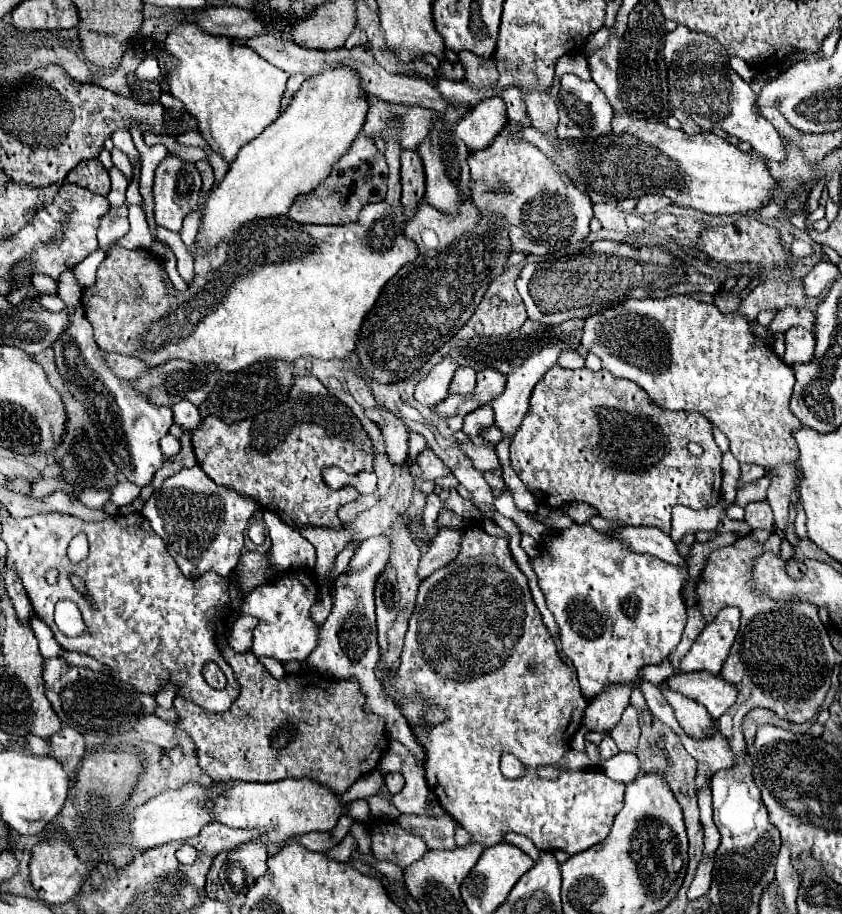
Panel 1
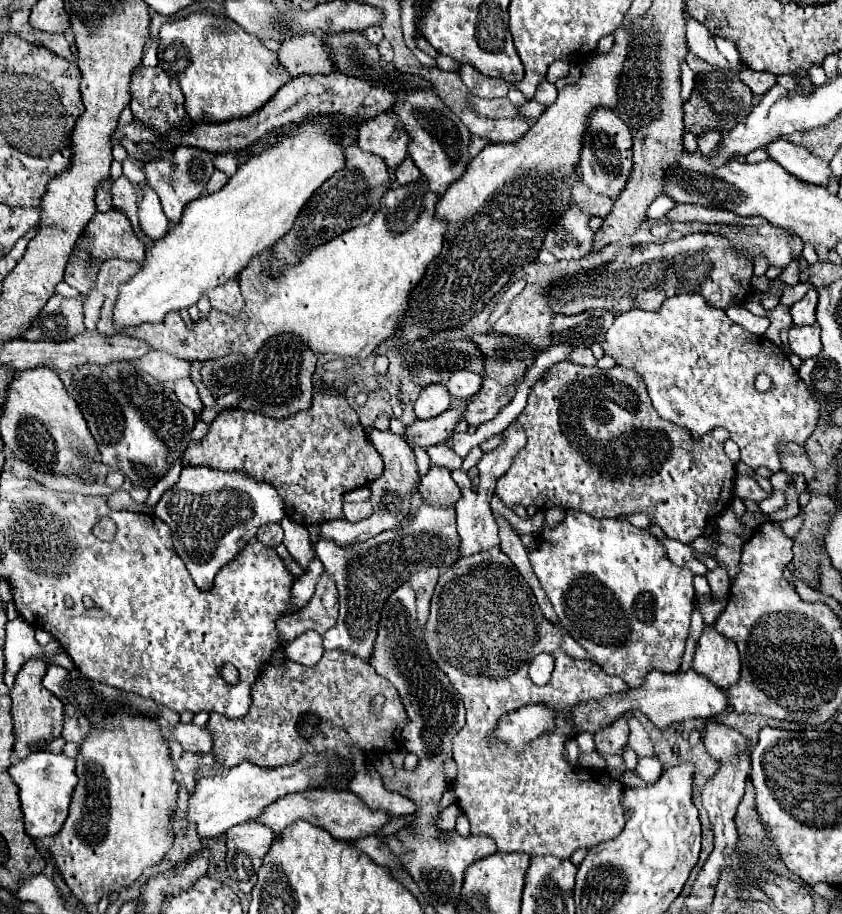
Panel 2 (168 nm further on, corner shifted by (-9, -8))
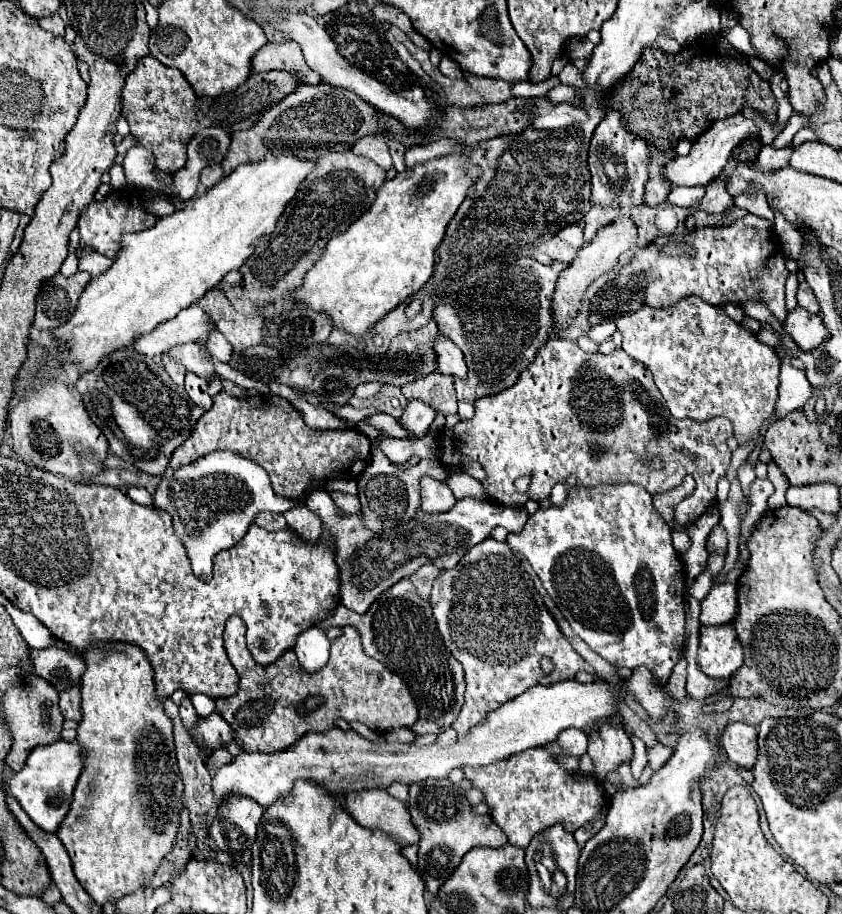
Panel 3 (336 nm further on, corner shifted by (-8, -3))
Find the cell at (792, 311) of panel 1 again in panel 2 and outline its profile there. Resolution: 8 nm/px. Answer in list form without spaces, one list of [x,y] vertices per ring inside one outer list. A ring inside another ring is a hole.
[[[811,288],[803,296],[803,300],[799,300],[791,306],[793,326],[811,326],[811,324],[815,324],[815,310],[817,310],[817,292]]]

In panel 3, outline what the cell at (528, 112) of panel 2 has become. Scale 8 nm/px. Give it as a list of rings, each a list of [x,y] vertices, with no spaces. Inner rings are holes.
[[[558,85],[546,97],[552,103],[564,103],[564,101],[570,103],[574,99],[574,95],[576,95],[576,87],[574,85]]]

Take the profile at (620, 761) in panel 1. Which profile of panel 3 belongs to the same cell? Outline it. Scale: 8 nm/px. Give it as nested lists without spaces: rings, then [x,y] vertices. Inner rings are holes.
[[[656,743],[652,749],[648,749],[648,759],[650,759],[652,771],[658,771],[672,757],[672,753],[674,753],[674,749],[666,747],[662,743]]]

